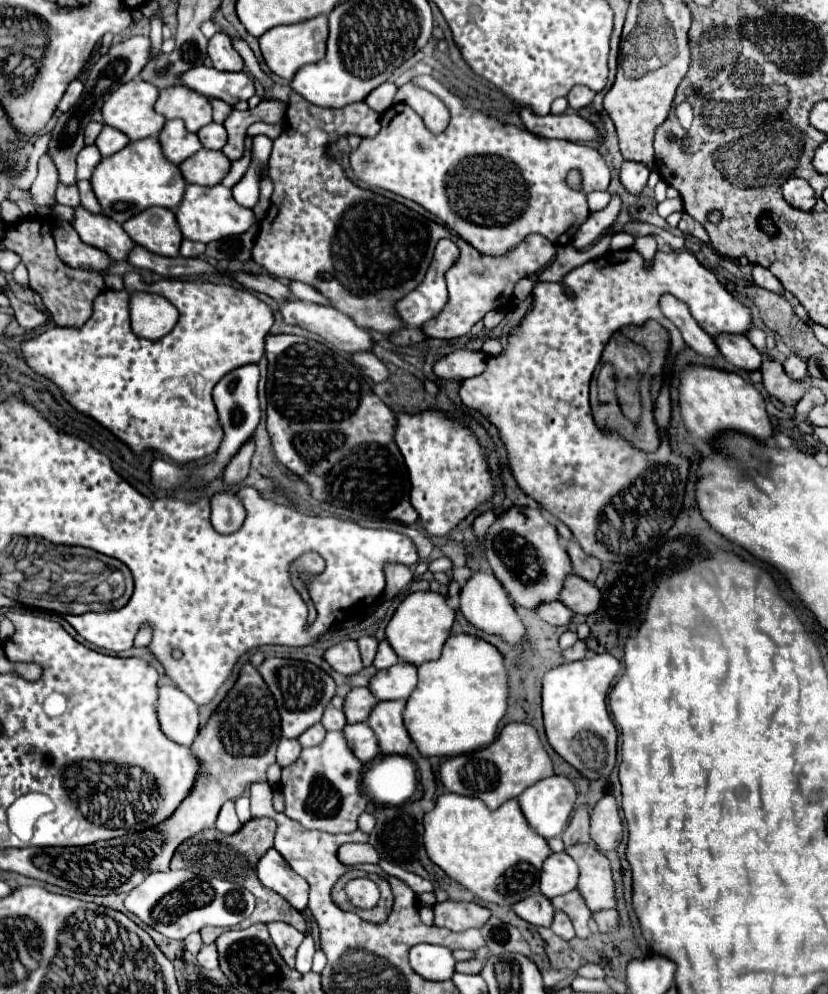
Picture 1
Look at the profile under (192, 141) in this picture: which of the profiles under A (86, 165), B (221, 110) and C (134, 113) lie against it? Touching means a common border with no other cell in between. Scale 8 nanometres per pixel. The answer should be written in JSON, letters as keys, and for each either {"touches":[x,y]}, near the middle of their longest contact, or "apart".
{"A":"apart","B":"apart","C":{"touches":[161,128]}}

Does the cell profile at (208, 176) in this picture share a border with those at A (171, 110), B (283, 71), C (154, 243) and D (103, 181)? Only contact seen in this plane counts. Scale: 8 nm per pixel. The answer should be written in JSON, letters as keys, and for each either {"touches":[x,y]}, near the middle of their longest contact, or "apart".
{"A":"apart","B":"apart","C":"apart","D":{"touches":[181,174]}}

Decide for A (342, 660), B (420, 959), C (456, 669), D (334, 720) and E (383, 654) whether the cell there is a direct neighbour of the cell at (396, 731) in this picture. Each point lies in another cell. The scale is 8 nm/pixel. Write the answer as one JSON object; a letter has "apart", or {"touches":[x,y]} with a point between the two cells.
{"A":"apart","B":"apart","C":{"touches":[405,724]},"D":"apart","E":"apart"}

